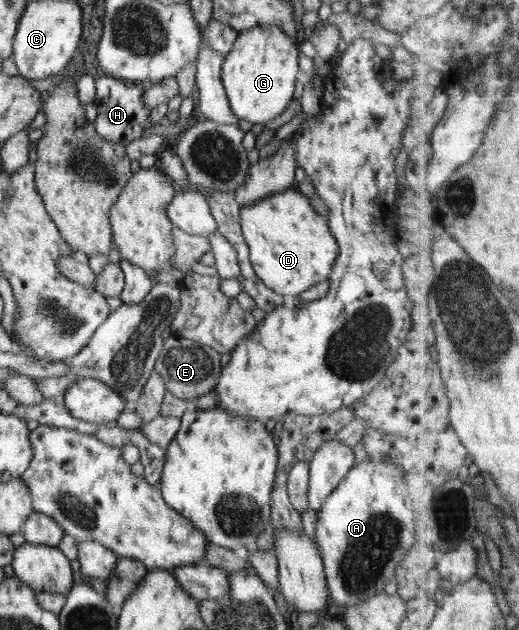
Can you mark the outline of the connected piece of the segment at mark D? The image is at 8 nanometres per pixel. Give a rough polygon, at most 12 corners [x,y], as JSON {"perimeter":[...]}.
{"perimeter":[[291,185],[242,207],[252,268],[297,298],[339,246]]}

